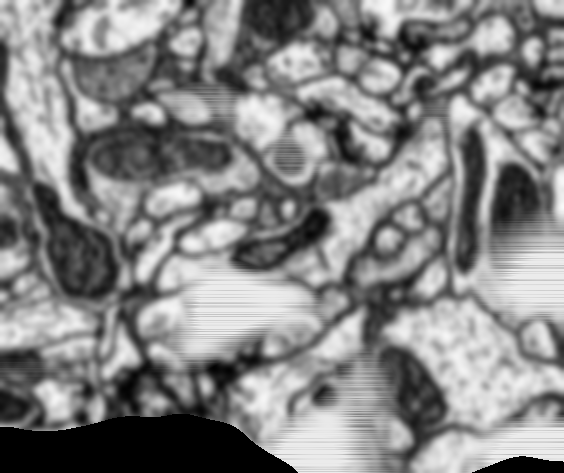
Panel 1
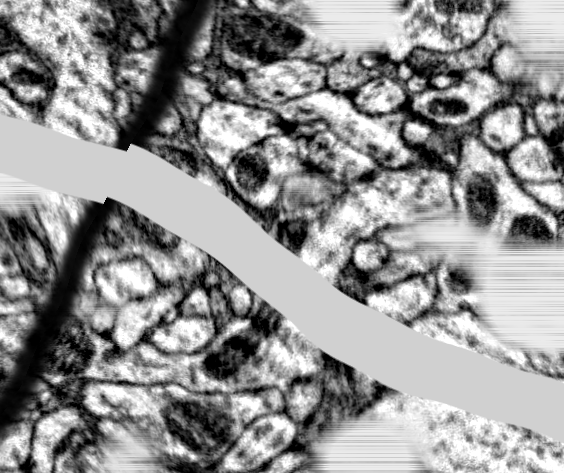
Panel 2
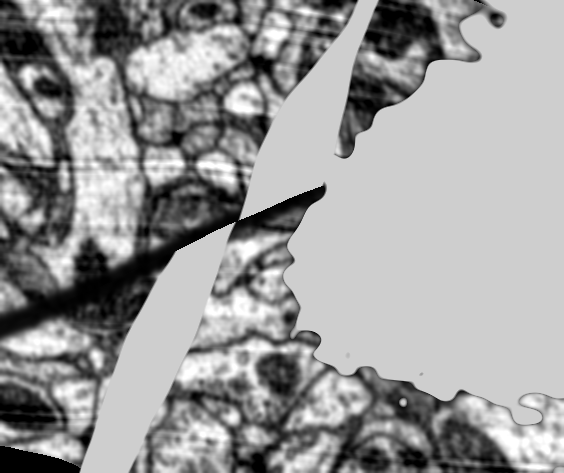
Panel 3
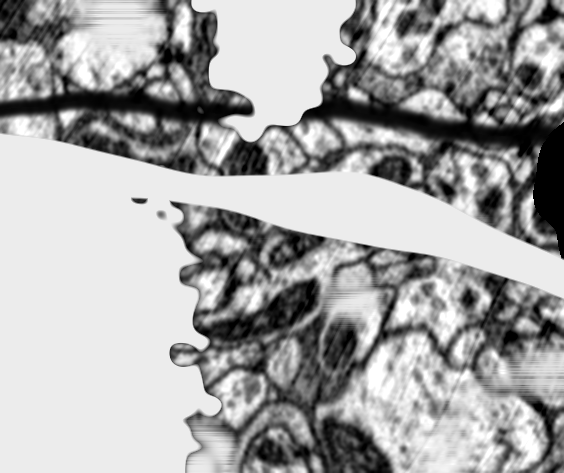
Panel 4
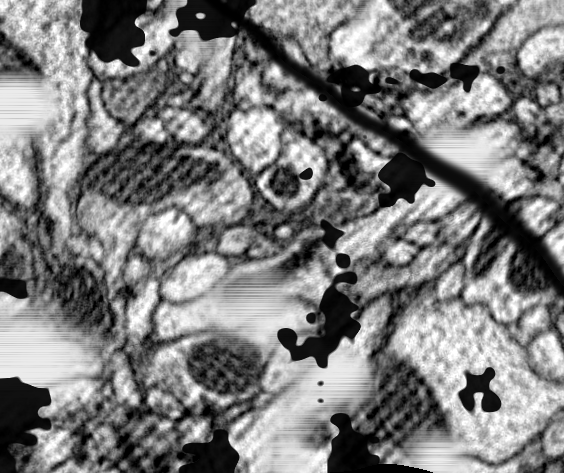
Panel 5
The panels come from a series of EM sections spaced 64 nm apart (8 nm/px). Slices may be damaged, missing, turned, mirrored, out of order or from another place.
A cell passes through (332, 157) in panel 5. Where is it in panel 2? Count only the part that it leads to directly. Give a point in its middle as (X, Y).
(298, 130)

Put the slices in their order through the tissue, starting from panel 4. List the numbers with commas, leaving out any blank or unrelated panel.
4, 3, 2, 1, 5

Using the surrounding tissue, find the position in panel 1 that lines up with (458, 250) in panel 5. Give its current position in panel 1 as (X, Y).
(439, 236)

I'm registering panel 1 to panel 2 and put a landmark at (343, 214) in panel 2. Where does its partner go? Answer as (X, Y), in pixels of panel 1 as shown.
(372, 199)

